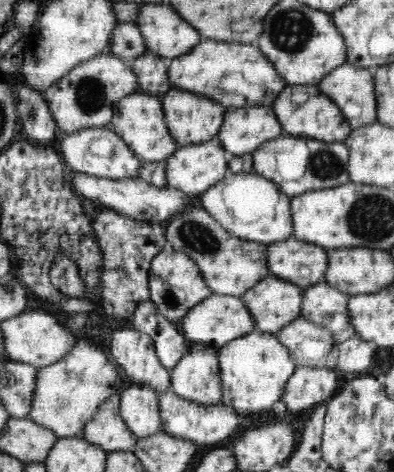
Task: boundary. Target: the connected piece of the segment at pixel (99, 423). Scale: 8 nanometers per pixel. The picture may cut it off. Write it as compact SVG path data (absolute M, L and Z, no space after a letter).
M119 394L109 396L81 435L85 441L99 446L107 454L119 451L135 452L135 443L138 442L135 433L131 433L131 429L127 429L127 425L123 423L119 402Z

